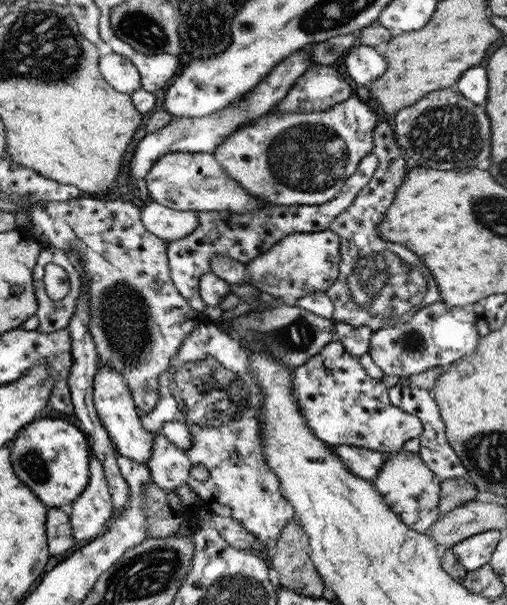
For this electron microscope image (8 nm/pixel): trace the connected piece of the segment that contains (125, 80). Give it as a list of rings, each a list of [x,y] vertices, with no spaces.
[[[114,52],[104,55],[99,59],[99,67],[104,80],[116,91],[132,95],[136,89],[142,88],[139,71],[128,56]]]

